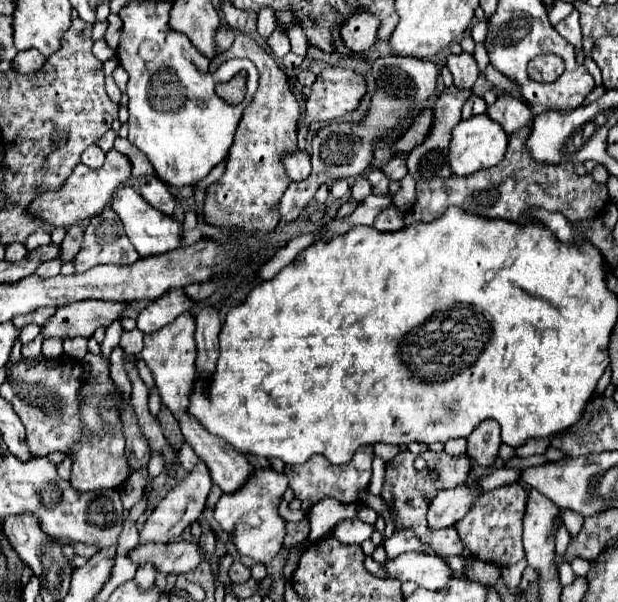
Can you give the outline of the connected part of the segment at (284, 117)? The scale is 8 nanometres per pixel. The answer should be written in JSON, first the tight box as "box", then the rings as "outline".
{"box":[204,34,300,232],"outline":[[[236,34],[236,40],[230,50],[216,56],[209,65],[209,72],[213,73],[230,58],[248,58],[256,64],[260,72],[260,88],[256,90],[250,106],[244,110],[242,120],[236,128],[234,142],[228,152],[226,172],[224,176],[208,186],[206,202],[204,202],[204,216],[208,222],[224,228],[244,228],[246,232],[254,230],[274,230],[280,222],[278,200],[282,198],[284,190],[290,184],[286,176],[280,154],[284,150],[296,148],[296,128],[300,120],[300,106],[294,94],[288,88],[288,76],[276,64],[276,60],[250,36],[250,34]]]}

